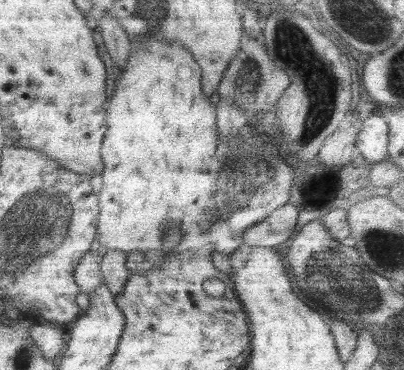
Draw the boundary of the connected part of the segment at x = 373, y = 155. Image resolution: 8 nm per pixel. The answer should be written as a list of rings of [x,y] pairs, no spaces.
[[[373,114],[359,122],[356,132],[356,155],[362,156],[368,164],[382,162],[386,158],[388,129],[383,117]]]

